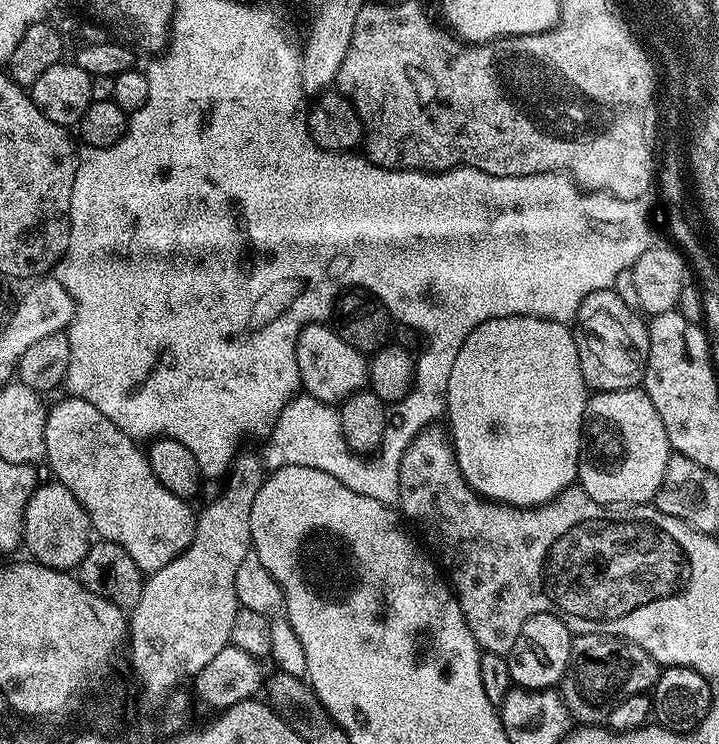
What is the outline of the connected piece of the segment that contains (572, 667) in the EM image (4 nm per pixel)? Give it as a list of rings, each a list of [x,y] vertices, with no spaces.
[[[580,634],[573,639],[572,653],[568,663],[568,671],[562,681],[562,695],[564,705],[568,708],[569,717],[580,726],[600,726],[604,719],[619,706],[623,700],[631,696],[651,693],[656,686],[656,679],[660,677],[661,665],[642,646],[631,644],[629,640],[618,636],[599,636],[598,634]]]

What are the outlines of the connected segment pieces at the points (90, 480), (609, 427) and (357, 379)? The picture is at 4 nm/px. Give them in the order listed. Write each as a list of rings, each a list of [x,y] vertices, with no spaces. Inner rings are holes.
[[[74,395],[67,399],[51,405],[46,418],[46,464],[52,467],[53,477],[78,498],[99,539],[122,546],[146,574],[170,566],[194,538],[193,505],[170,494],[154,478],[141,445],[114,426],[98,406]]]
[[[643,387],[613,392],[593,391],[584,414],[583,435],[578,484],[589,498],[605,506],[635,506],[655,501],[666,474],[670,445],[666,426],[662,426],[662,418],[658,418],[658,410],[654,410],[654,402],[650,402]]]
[[[327,323],[308,324],[298,334],[296,365],[303,391],[322,403],[338,406],[350,394],[361,391],[368,382],[368,360],[350,342],[342,342],[336,329]]]

